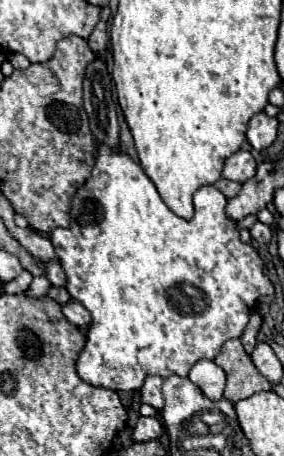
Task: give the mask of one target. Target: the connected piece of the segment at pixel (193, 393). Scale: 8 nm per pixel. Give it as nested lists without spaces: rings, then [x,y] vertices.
[[[169,376],[163,382],[163,396],[165,396],[165,406],[161,410],[163,422],[173,438],[183,428],[183,422],[189,420],[193,414],[199,414],[201,410],[219,410],[227,416],[229,426],[233,428],[235,436],[239,436],[239,422],[237,414],[233,408],[233,402],[227,398],[221,400],[209,400],[197,384],[193,384],[189,378],[181,376]]]

